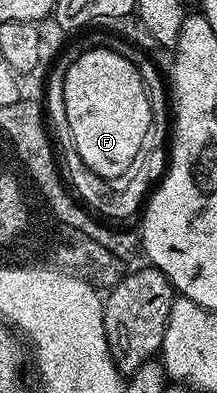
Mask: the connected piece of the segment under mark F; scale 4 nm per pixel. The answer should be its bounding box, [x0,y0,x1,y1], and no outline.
[64,47,153,182]

